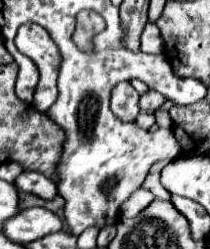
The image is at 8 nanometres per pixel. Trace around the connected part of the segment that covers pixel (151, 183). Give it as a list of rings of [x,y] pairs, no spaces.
[[[161,160],[153,164],[146,180],[142,184],[142,188],[153,193],[156,198],[163,200],[169,200],[171,194],[162,186],[159,173],[168,163],[167,160]]]

